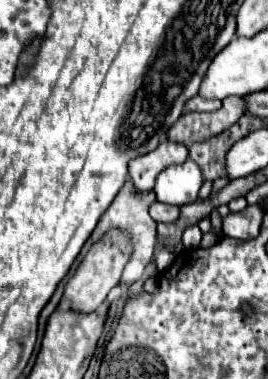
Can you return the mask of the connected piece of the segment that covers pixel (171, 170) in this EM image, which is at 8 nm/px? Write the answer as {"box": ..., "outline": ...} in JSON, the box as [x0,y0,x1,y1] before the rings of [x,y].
{"box":[155,158,203,204],"outline":[[[187,158],[183,164],[165,168],[155,182],[155,194],[165,204],[189,204],[195,202],[203,184],[203,174],[197,162]]]}

